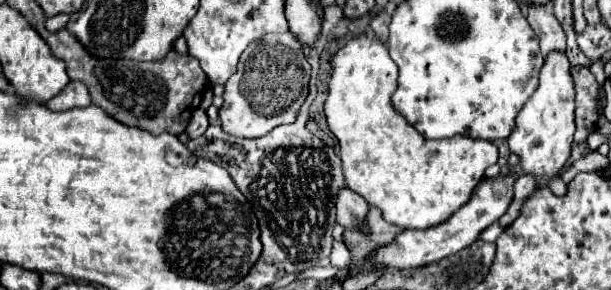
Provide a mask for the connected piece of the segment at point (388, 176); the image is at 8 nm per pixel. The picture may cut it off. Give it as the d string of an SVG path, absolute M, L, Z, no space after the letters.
M367 36L353 38L333 56L333 76L329 80L329 96L325 100L325 116L331 132L339 140L339 156L349 188L355 188L369 206L383 212L383 218L399 228L425 230L451 218L463 204L469 202L475 186L485 174L485 168L497 162L497 146L487 140L453 136L447 140L423 138L391 104L391 94L397 88L397 66L391 60L387 46Z

